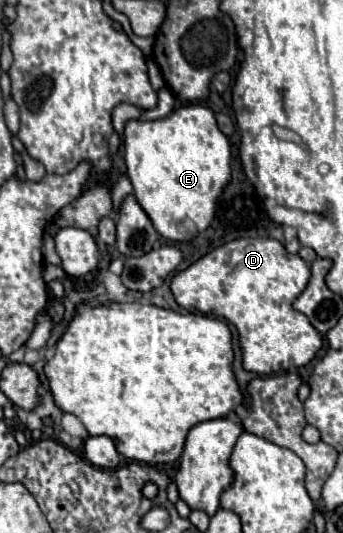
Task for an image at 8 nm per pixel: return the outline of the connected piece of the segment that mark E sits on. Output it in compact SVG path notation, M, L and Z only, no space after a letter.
M195 103L173 111L159 121L131 119L125 125L125 163L133 195L151 219L157 233L171 243L187 243L205 231L215 219L217 199L231 181L231 147L227 137L217 129L215 115L209 107Z

